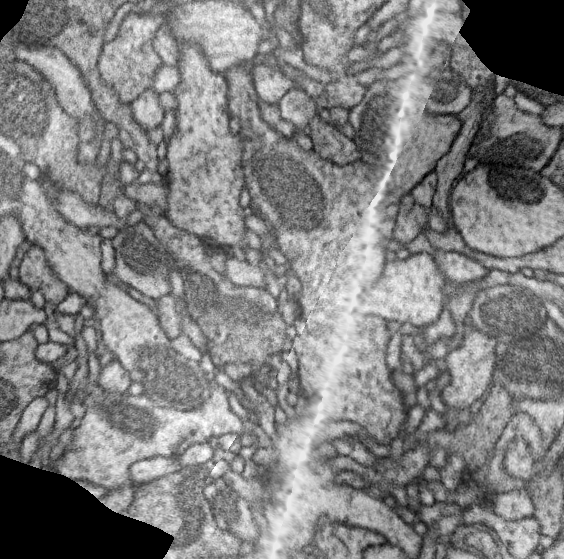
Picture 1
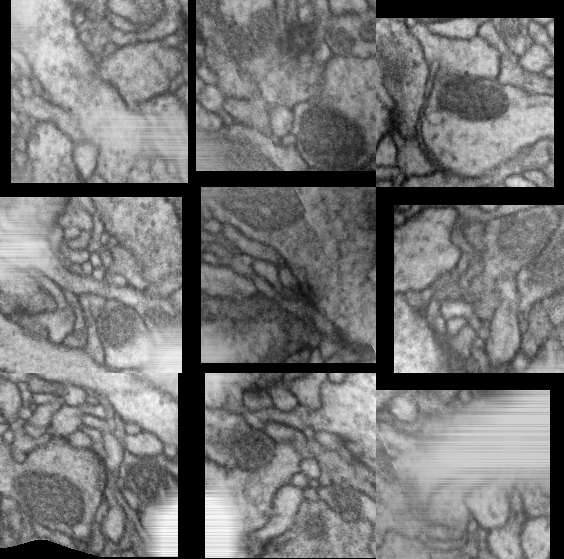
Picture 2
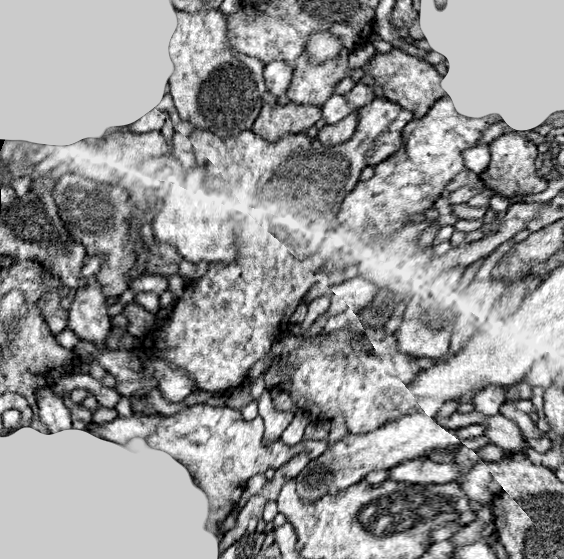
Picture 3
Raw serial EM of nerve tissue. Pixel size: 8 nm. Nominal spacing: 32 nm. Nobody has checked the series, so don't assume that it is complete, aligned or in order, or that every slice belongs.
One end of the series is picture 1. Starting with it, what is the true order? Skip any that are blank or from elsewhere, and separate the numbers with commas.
1, 2, 3

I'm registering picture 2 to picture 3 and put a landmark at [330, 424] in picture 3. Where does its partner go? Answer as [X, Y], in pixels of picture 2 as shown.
[243, 396]

